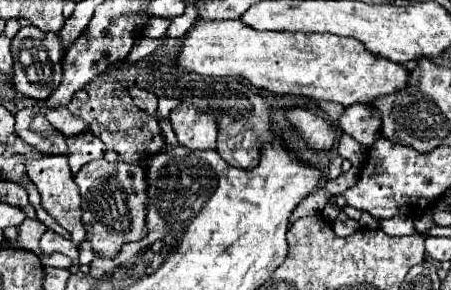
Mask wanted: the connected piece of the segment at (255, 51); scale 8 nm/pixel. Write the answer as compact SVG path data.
M240 18L236 20L224 20L224 22L198 22L188 38L182 42L182 50L178 54L178 72L174 76L180 76L182 72L198 72L198 74L204 74L204 76L210 76L210 78L224 78L224 76L244 76L248 78L256 88L264 88L264 90L270 90L274 94L304 94L304 96L310 96L310 98L316 98L316 100L330 100L330 102L340 102L342 106L352 106L352 104L358 104L358 102L372 102L376 98L384 98L388 94L394 94L394 92L400 92L406 88L406 82L408 82L408 76L410 72L396 64L396 62L390 62L386 58L380 58L380 56L374 56L370 54L364 44L356 38L342 38L342 36L336 36L336 34L304 34L304 32L262 32L262 30L252 30L248 26L244 26L244 22L240 22Z

